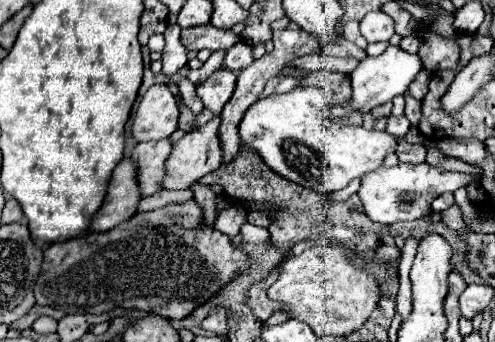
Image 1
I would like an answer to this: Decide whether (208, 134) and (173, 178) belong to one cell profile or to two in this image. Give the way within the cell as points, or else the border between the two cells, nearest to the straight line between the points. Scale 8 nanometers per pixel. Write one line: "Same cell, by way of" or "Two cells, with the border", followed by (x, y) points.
Same cell, by way of (192, 160)

